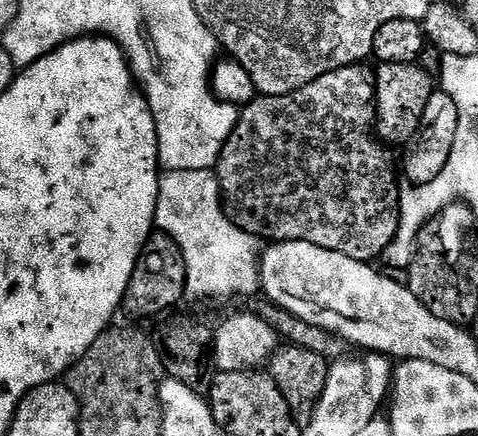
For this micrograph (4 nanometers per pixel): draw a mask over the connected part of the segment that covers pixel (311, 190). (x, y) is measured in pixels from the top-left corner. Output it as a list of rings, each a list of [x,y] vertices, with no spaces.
[[[356,64],[331,70],[291,98],[264,96],[267,102],[252,98],[242,107],[239,123],[219,155],[217,177],[228,203],[236,202],[256,214],[284,239],[317,244],[358,262],[374,263],[375,257],[386,254],[398,231],[401,182],[395,179],[391,154],[377,133],[375,74],[365,67]]]

